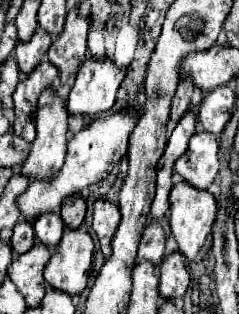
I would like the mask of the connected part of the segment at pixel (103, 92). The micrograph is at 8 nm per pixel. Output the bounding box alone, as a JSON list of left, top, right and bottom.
[68,59,124,115]

